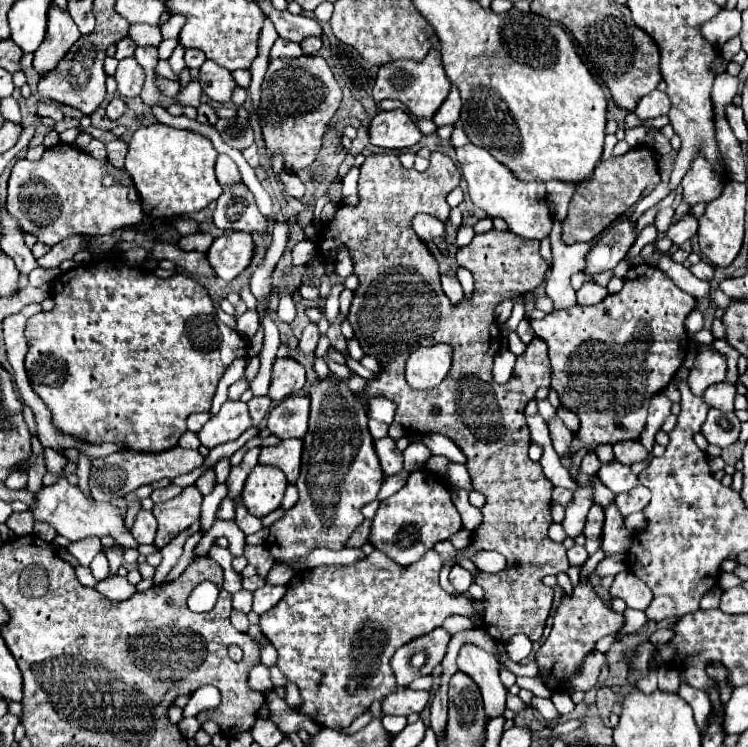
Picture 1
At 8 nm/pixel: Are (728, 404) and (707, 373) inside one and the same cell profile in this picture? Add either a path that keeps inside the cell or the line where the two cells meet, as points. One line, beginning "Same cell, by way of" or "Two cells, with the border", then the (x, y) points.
Two cells, with the border (702, 397), (703, 393), (705, 392), (705, 389), (708, 388), (708, 386), (711, 386), (712, 384), (717, 384), (718, 382), (725, 381)

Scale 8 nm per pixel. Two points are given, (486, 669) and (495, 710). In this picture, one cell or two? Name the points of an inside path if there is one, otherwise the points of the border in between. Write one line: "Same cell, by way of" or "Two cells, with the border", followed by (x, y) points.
Same cell, by way of (496, 690)

